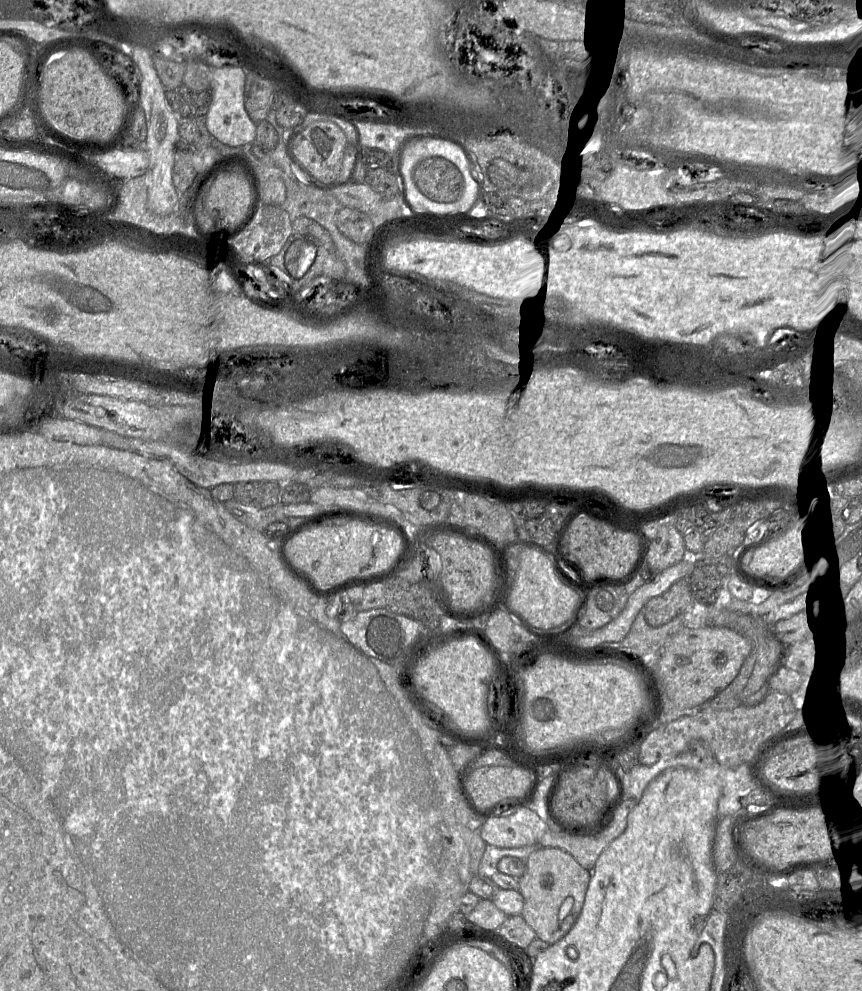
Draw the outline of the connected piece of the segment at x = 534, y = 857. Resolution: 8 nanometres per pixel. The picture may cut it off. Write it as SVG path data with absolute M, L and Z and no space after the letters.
M540 848L527 858L526 870L518 879L518 891L524 899L521 916L535 931L538 939L554 944L570 931L581 913L590 878L590 871L584 869L569 853L559 848Z

